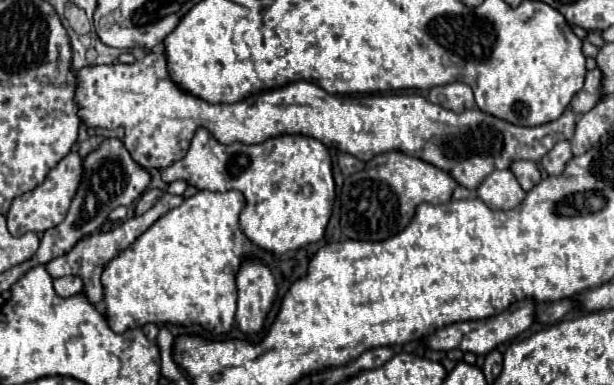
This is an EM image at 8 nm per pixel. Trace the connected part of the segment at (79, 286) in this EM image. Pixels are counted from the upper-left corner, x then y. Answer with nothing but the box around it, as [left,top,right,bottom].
[53,276,83,298]

